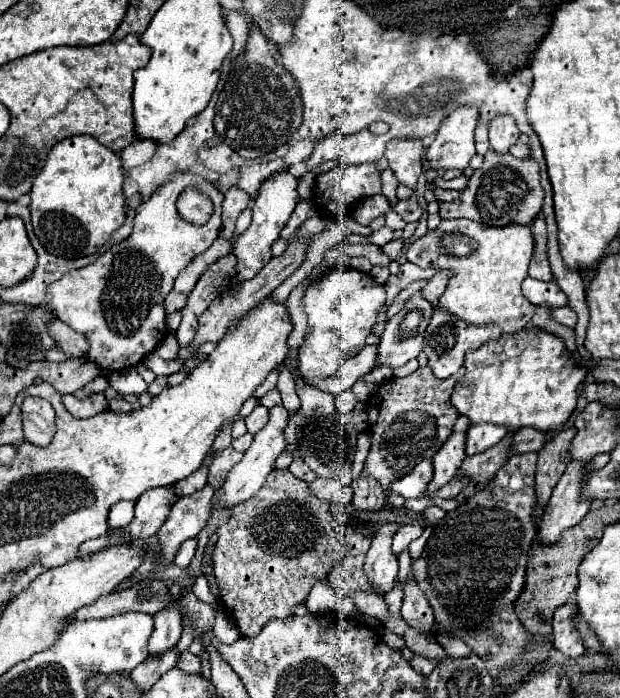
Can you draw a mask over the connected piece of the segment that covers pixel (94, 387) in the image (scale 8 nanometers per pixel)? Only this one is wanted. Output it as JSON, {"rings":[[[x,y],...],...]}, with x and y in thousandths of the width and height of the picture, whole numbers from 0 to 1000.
{"rings":[[[155,540],[155,543],[123,560],[119,563],[119,567],[129,572],[135,572],[145,567],[147,564],[165,563],[165,560],[168,560],[171,554],[174,554],[174,546],[171,546],[171,540]]]}

